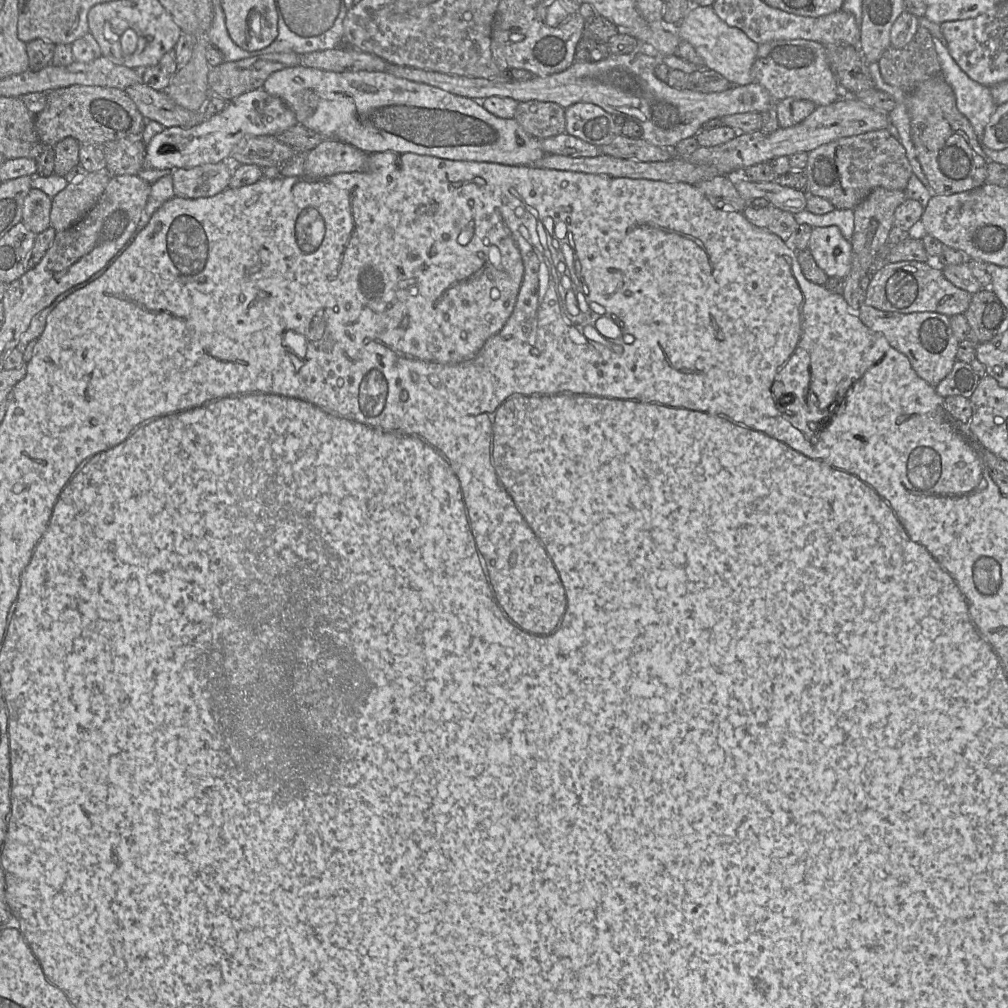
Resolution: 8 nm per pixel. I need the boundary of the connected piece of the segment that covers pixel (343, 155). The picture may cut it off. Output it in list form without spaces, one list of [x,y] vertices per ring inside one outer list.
[[[324,140],[306,153],[303,175],[325,177],[344,172],[366,171],[368,155],[350,144]]]

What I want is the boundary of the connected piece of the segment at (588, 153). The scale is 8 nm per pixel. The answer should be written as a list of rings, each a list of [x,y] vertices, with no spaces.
[[[567,133],[540,140],[545,154],[570,157],[596,157],[602,154],[601,148]]]

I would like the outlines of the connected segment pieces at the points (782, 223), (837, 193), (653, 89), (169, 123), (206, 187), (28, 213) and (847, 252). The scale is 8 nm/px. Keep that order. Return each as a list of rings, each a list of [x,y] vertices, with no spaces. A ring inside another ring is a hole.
[[[747,205],[742,213],[751,224],[776,234],[786,243],[790,243],[798,226],[792,213],[772,205],[760,209]]]
[[[887,128],[840,138],[811,150],[804,172],[808,195],[825,198],[836,209],[852,210],[875,188],[906,190],[913,174],[905,148]]]
[[[642,45],[638,51],[630,54],[609,54],[596,62],[575,61],[562,72],[544,77],[534,76],[525,81],[511,80],[505,78],[503,74],[488,79],[473,78],[395,64],[389,64],[386,72],[397,78],[428,84],[478,102],[488,97],[499,96],[515,99],[519,103],[530,100],[554,102],[564,109],[578,102],[592,103],[613,116],[621,115],[636,121],[642,128],[642,138],[645,141],[672,151],[681,140],[694,137],[709,120],[738,113],[763,113],[775,108],[776,100],[755,81],[713,93],[670,87],[666,82],[659,80],[654,73],[660,56]]]
[[[143,83],[134,84],[124,91],[145,120],[156,121],[165,128],[190,128],[205,118],[197,111],[177,105],[165,92],[156,91]]]
[[[221,161],[171,172],[174,196],[186,199],[212,197],[228,188],[232,163]]]
[[[32,188],[24,199],[21,223],[38,235],[50,227],[52,200],[43,191]]]
[[[837,226],[815,227],[808,250],[828,277],[845,279],[851,270],[852,245]]]

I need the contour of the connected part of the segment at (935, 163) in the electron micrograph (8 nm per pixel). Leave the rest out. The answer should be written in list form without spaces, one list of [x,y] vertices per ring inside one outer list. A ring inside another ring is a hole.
[[[937,75],[917,85],[907,93],[906,103],[910,117],[911,138],[930,191],[935,195],[952,195],[973,190],[985,184],[987,166],[991,160],[980,146],[969,120],[957,109],[955,94],[945,79]]]

